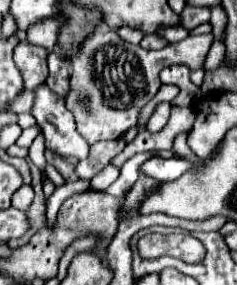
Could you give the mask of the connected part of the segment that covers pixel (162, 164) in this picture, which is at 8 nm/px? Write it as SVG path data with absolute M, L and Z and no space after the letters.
M150 158L138 168L138 172L146 174L148 178L154 178L158 182L170 182L170 180L178 178L180 174L184 174L184 170L188 170L190 166L192 166L192 162L188 162L188 160Z

